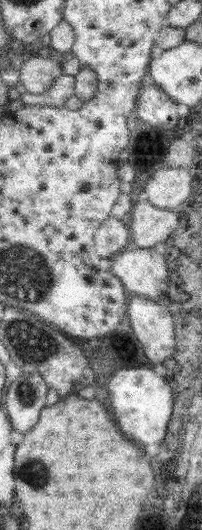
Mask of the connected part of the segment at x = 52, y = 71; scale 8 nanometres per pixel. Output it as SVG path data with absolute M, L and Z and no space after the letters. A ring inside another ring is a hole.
M24 56L20 68L19 81L32 94L44 94L52 83L63 75L63 68L53 59L35 56Z

